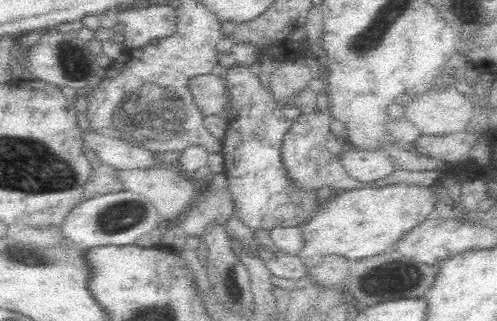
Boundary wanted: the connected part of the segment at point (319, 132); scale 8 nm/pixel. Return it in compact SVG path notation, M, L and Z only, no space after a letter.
M330 107L324 111L315 110L312 113L297 113L292 118L292 130L284 138L282 148L282 159L284 165L290 172L290 177L300 187L317 188L321 190L327 186L332 192L363 188L364 183L353 180L339 163L337 155L331 153L333 142L331 140L332 130L337 124L334 122Z

